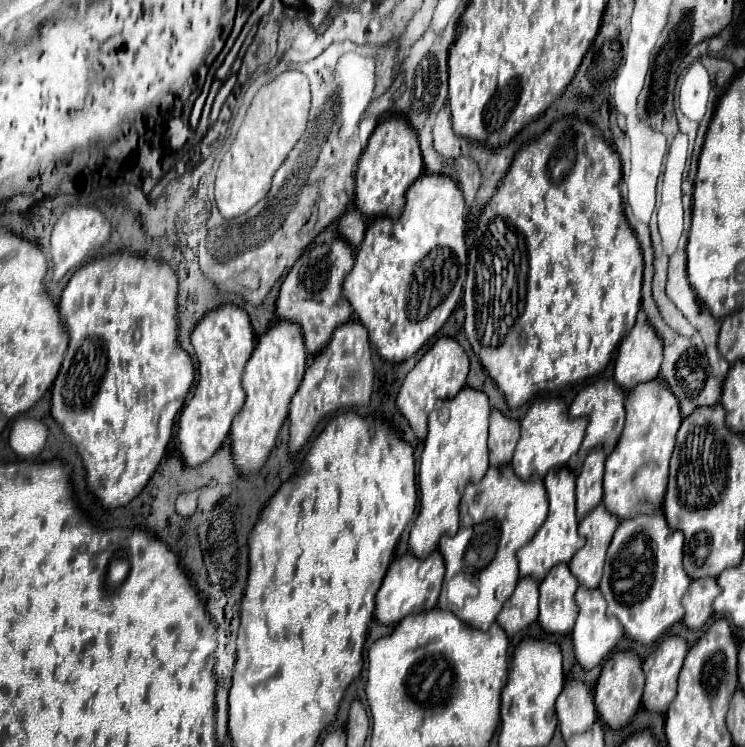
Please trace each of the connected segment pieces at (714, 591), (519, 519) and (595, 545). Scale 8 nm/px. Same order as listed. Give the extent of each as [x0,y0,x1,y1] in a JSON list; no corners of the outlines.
[[681,578,719,630],[439,466,547,632],[569,504,619,588]]

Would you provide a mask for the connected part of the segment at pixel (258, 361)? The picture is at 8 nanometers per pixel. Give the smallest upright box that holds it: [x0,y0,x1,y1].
[231,320,307,474]

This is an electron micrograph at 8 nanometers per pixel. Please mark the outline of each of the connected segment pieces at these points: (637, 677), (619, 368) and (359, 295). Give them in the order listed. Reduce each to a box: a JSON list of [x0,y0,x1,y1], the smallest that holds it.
[[595,650,645,730],[615,322,663,390],[343,174,467,362]]

